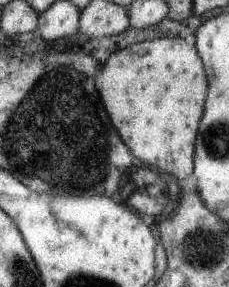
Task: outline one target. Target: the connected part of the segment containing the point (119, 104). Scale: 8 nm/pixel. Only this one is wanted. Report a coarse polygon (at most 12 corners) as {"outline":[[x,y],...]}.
{"outline":[[180,37],[108,57],[96,87],[132,155],[194,173],[206,101]]}

